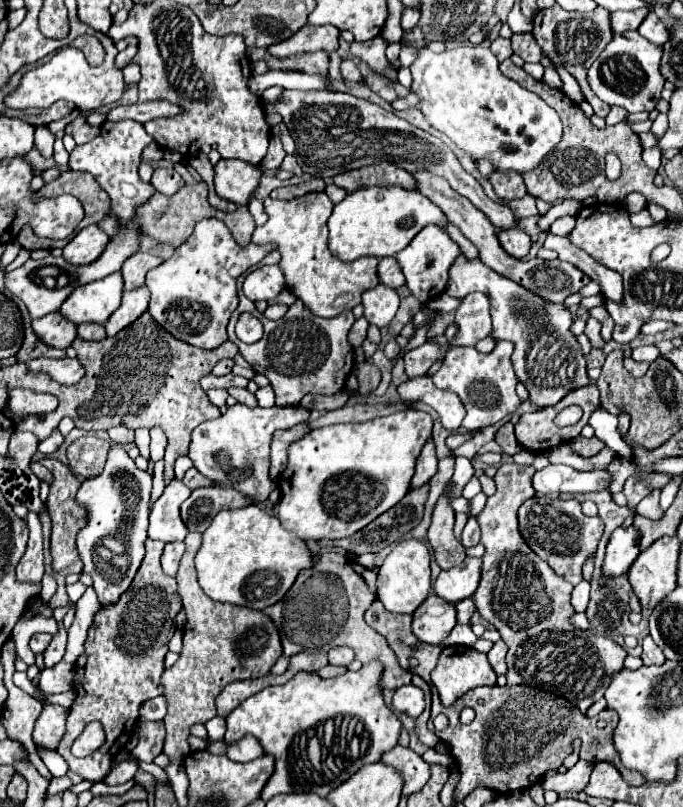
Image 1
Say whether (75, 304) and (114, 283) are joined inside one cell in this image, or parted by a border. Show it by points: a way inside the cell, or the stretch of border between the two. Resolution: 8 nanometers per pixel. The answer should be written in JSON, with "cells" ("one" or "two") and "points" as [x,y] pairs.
{"cells":"one","points":[[96,299]]}

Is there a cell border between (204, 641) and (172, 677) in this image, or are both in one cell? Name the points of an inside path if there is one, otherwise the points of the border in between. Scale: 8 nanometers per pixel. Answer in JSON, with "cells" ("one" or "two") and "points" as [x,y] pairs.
{"cells":"one","points":[[190,662]]}

